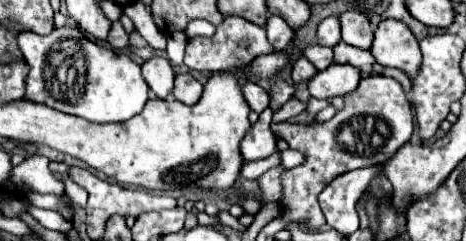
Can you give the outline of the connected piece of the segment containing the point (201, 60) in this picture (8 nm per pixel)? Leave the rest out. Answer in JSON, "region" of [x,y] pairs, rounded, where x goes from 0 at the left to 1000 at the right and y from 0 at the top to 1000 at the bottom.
{"region":[[[483,66],[483,83],[466,108],[466,133],[453,158],[431,158],[431,149],[406,158],[397,199],[397,266],[406,290],[423,290],[423,299],[479,299],[479,290],[530,274],[552,232],[582,216],[590,216],[590,199],[577,183],[569,149],[569,116],[517,66]]]}

